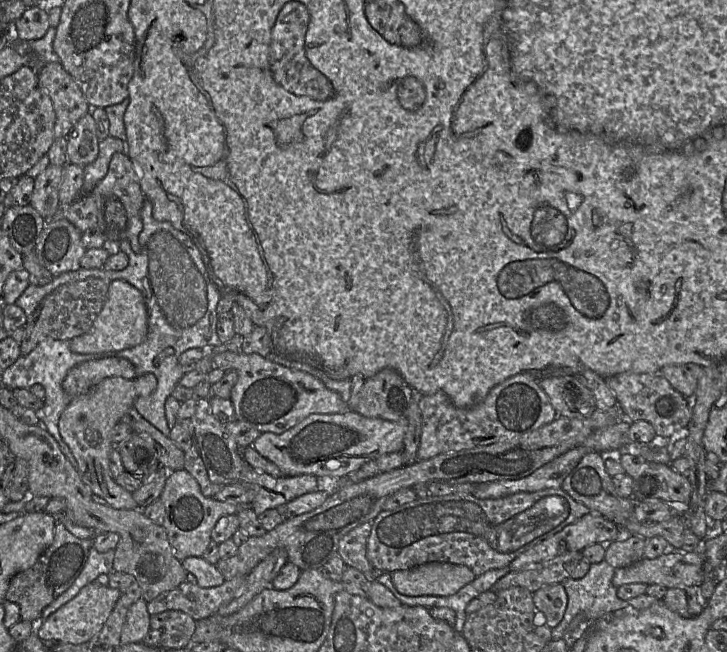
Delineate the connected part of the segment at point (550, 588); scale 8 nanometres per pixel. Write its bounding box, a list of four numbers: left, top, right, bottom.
[533,583,568,628]

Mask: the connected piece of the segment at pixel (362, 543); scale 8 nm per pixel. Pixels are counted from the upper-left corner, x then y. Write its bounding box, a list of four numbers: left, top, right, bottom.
[338,521,374,578]

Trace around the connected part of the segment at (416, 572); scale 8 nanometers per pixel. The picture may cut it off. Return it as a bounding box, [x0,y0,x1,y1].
[391,562,476,596]

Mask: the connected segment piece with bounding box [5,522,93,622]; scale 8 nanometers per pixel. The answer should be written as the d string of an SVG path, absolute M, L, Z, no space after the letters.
M56 522L52 544L40 555L35 564L11 579L5 601L19 605L21 620L36 621L41 617L44 608L73 584L85 566L92 547L92 538L77 538L62 523Z

